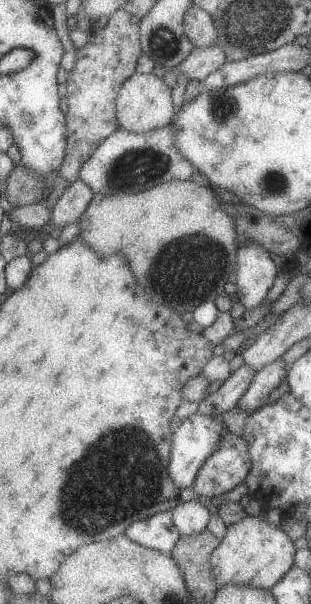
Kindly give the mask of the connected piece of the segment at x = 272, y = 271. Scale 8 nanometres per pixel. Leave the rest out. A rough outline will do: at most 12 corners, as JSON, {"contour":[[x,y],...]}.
{"contour":[[247,241],[237,252],[236,290],[246,310],[263,303],[280,270]]}

